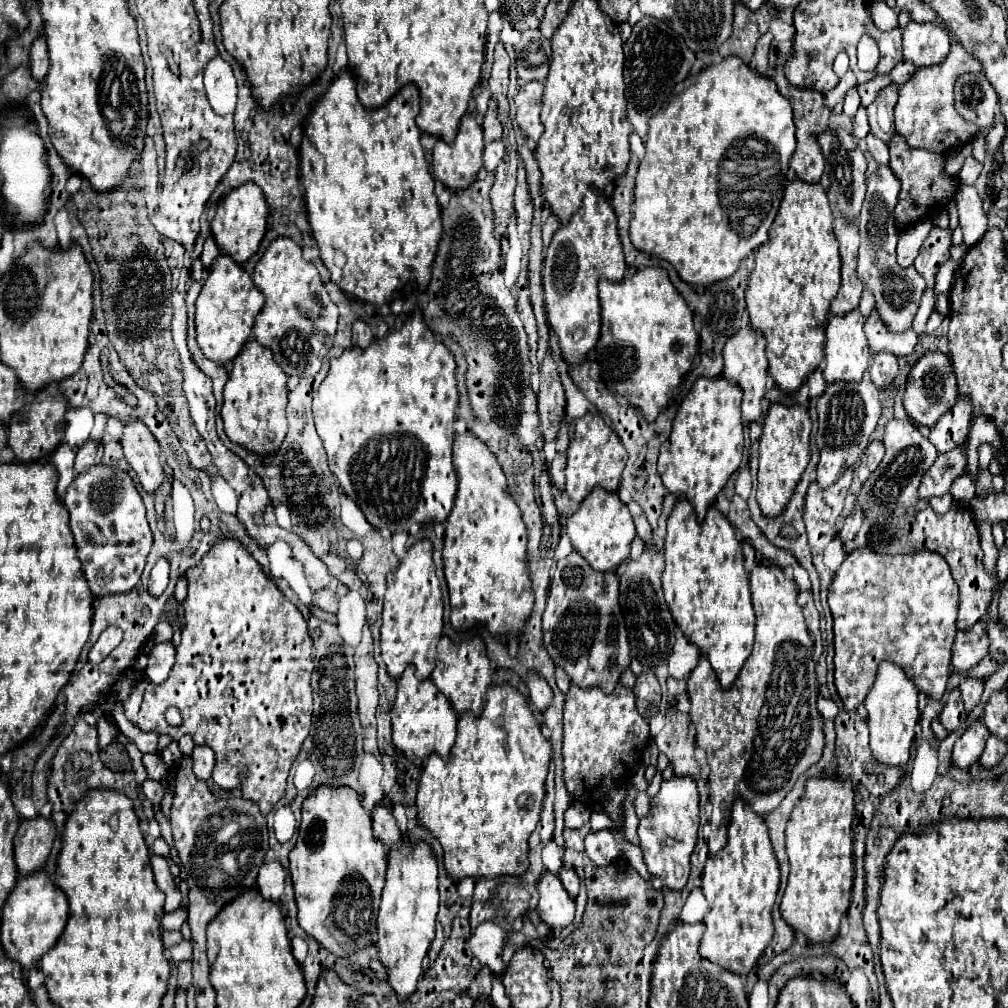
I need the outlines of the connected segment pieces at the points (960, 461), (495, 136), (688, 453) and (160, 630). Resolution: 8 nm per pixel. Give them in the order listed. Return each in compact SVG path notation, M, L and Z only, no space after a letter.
M967 444L937 456L935 464L923 474L919 496L923 500L931 500L935 496L949 494L953 482L965 472L967 472Z
M491 98L491 100L489 100L487 114L485 114L485 118L483 118L483 136L485 136L485 142L499 140L501 134L503 134L503 126L501 126L501 122L497 120L497 102Z
M719 376L719 380L697 378L673 420L673 430L659 454L659 474L669 492L685 496L701 522L707 508L715 502L729 476L739 468L743 454L741 422L743 390L739 384Z
M159 621L156 625L153 633L153 639L156 644L160 644L161 642L166 642L167 640L171 640L173 635L173 630L171 625L165 621Z

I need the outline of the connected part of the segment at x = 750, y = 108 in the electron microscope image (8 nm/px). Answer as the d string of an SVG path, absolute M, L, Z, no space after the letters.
M727 56L719 64L713 64L709 68L703 68L699 74L689 76L686 80L678 84L680 93L675 94L675 98L669 102L667 108L651 116L649 120L649 136L645 142L645 158L639 162L637 176L635 176L635 192L633 192L633 206L635 214L631 220L631 242L635 248L641 252L659 256L663 260L669 260L679 276L687 284L713 284L719 280L729 278L737 268L739 262L757 246L761 246L769 238L769 228L775 220L775 214L779 210L779 202L783 198L785 186L787 186L787 170L789 170L789 158L791 152L795 150L795 124L793 124L793 112L791 104L787 98L783 98L775 86L775 82L755 70L751 70L741 58L737 56Z

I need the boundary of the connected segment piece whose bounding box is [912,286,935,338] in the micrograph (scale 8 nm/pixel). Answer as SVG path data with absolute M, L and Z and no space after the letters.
M927 286L921 297L920 306L912 325L919 338L924 336L924 329L933 311L934 303L934 287L929 288L929 286Z

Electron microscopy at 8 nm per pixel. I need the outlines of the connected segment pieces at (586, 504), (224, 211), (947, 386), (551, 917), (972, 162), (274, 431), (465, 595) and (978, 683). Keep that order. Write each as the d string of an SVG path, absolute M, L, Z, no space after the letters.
M599 486L593 488L591 494L581 502L579 512L569 518L565 530L573 548L599 572L615 570L623 560L627 560L631 540L637 536L633 518L627 506L619 500L617 492L611 494Z
M247 182L235 190L231 190L219 204L217 212L211 220L211 234L219 246L221 252L229 254L235 262L245 262L249 256L253 256L259 248L259 242L267 230L267 218L269 218L269 204L265 202L263 192L257 184Z
M927 352L915 362L915 366L909 372L903 406L905 406L905 412L909 414L909 418L917 426L931 428L937 424L937 420L945 412L949 412L953 408L955 396L957 396L957 382L955 382L955 372L953 372L949 356L941 354L941 352Z
M545 872L539 880L539 906L537 912L541 920L551 930L567 928L575 918L575 902L565 892L561 880L555 874Z
M969 156L969 158L965 158L965 162L963 162L963 166L961 166L959 180L961 180L963 184L975 184L977 176L981 174L981 170L983 170L983 166L981 166L973 156Z
M253 338L233 360L231 376L223 390L223 424L227 436L247 450L267 456L279 448L287 434L287 374L275 364L271 352Z
M471 432L455 434L453 442L453 468L457 472L457 494L453 502L453 510L445 520L445 546L443 546L443 564L445 564L445 580L449 588L451 600L451 624L453 628L469 628L475 622L487 624L491 634L499 634L507 638L511 632L521 634L525 620L533 608L531 580L527 572L527 554L525 554L525 524L521 520L521 512L515 500L509 494L505 474L491 456L487 444L483 444Z
M965 678L965 680L959 684L959 690L961 690L961 698L963 698L963 704L965 704L965 710L971 712L971 710L979 704L979 700L981 700L983 680Z

